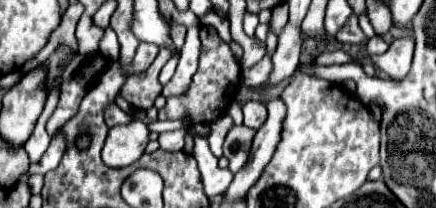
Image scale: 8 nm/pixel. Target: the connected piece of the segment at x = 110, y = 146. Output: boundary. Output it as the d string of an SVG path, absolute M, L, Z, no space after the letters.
M133 119L129 125L117 125L109 129L103 147L103 163L111 169L121 169L135 163L149 143L149 127L141 119Z

